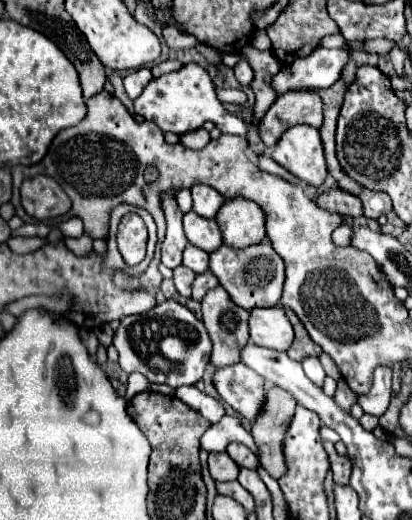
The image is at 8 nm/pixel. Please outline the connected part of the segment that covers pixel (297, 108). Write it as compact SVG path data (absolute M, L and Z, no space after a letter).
M286 91L278 95L260 123L260 137L266 147L274 147L282 133L298 123L310 127L322 125L322 101L312 91Z

